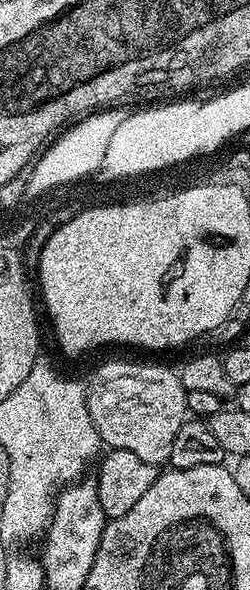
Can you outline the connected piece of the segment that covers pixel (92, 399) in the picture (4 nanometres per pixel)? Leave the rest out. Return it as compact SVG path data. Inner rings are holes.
M107 361L92 371L91 382L88 380L85 388L89 419L93 419L93 427L97 427L99 440L107 449L133 451L133 455L145 459L145 463L153 463L160 467L170 462L173 439L189 417L188 388L174 368L171 370L163 365L146 365L143 361Z

